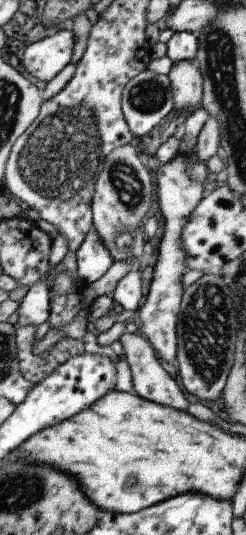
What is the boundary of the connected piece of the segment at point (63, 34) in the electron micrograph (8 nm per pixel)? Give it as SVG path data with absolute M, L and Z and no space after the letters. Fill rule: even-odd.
M68 28L64 30L58 29L54 31L54 35L28 45L23 52L21 63L30 76L34 76L36 79L46 83L70 62L72 45L73 35L70 33L70 30Z

